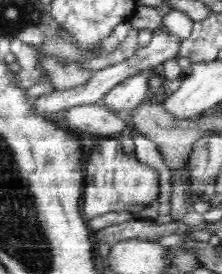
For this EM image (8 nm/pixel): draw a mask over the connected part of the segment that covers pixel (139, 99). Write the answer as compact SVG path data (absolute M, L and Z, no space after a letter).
M151 67L143 72L138 72L132 77L126 78L107 92L103 97L101 106L107 110L113 110L114 113L123 114L147 100L147 91L149 90L149 78L154 73L159 73L159 67Z

